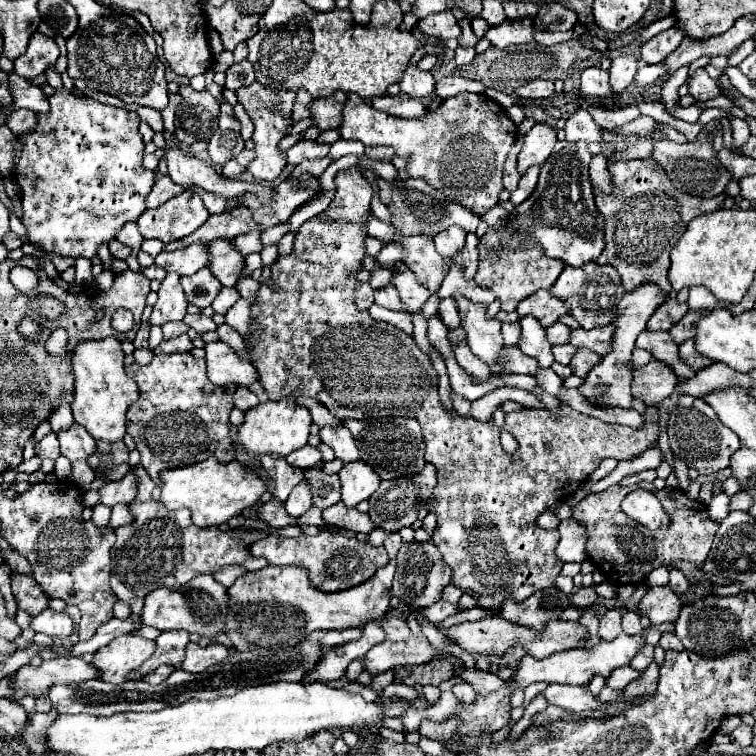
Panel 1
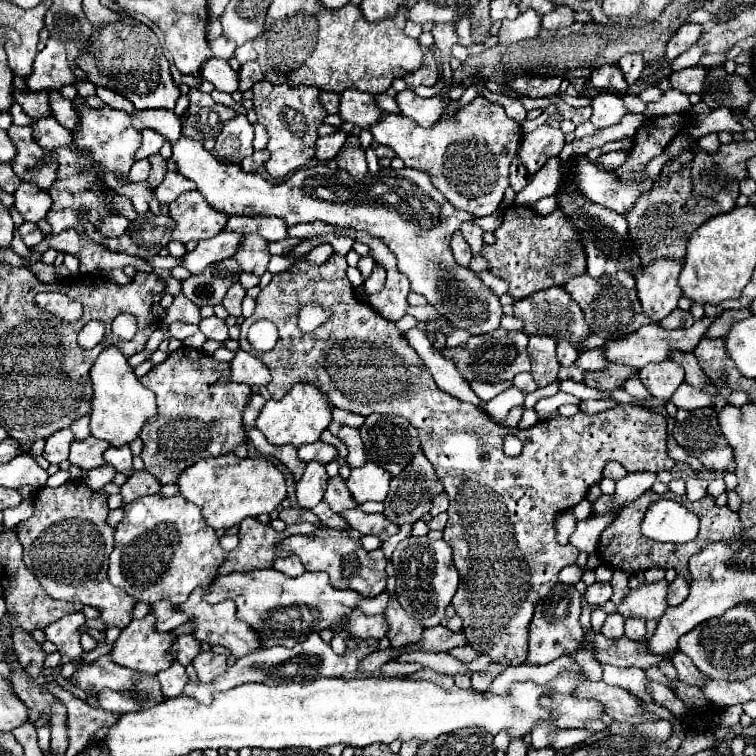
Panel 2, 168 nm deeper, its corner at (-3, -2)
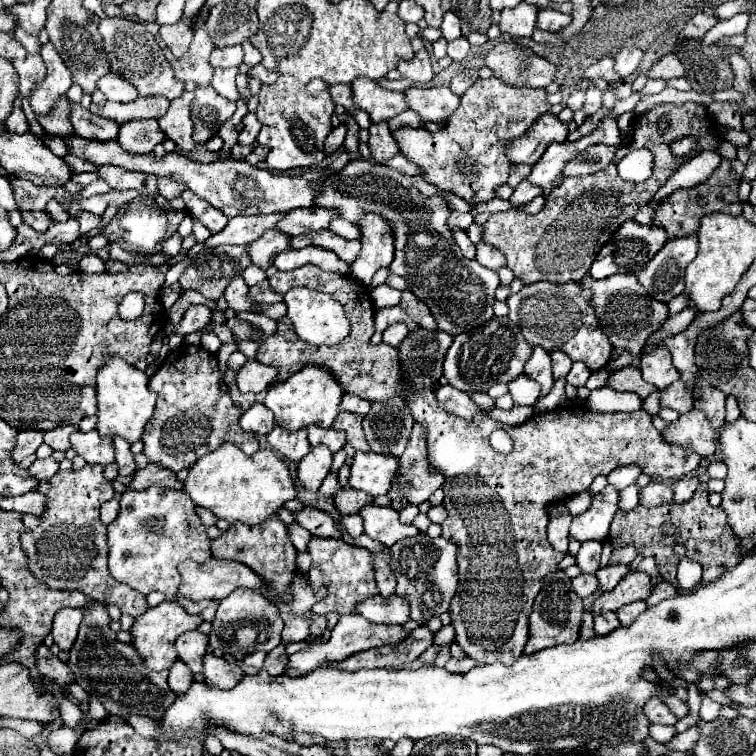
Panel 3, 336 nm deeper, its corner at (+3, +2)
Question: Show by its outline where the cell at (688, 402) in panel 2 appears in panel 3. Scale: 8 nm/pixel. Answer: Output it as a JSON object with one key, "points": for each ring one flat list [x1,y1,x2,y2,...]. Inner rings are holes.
{"points":[[676,381,668,389,660,391,660,407,668,407,678,413,686,413,688,409,692,409,692,395,686,389,684,381]]}

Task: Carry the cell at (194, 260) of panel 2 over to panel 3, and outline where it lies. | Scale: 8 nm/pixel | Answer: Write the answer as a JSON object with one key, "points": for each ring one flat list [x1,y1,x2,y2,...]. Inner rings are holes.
{"points":[[272,213,272,215,256,215,256,217,234,217,228,221,228,225,220,231,220,233,214,233,204,245,206,247,218,247,218,245,248,245,252,241,256,241,256,237,260,237,260,233,266,233,268,229,276,227,280,221,284,219,284,213]]}

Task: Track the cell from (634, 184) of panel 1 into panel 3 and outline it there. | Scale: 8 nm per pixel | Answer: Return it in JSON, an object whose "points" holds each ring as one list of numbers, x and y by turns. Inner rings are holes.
{"points":[[722,159,720,167,714,171,714,175,692,189,682,189,672,193,664,203,660,203,656,211,654,225,664,227,672,237,684,237,690,233,696,233,700,229,700,219,710,213,730,213,730,215,742,215,742,203,738,199,738,187,740,187,740,177,732,173,732,165,728,159]]}

